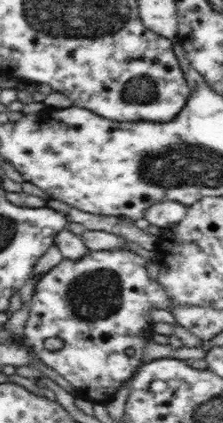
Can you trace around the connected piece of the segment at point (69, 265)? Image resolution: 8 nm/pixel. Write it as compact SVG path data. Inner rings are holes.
M124 248L90 251L77 261L63 258L58 265L43 273L36 284L22 337L24 343L44 364L68 380L77 395L92 402L105 402L141 364L144 334L154 323L150 317L152 308L175 309L162 285L154 277L150 279L149 270L146 259ZM52 337L62 339L64 347L56 352L48 351L44 341Z

